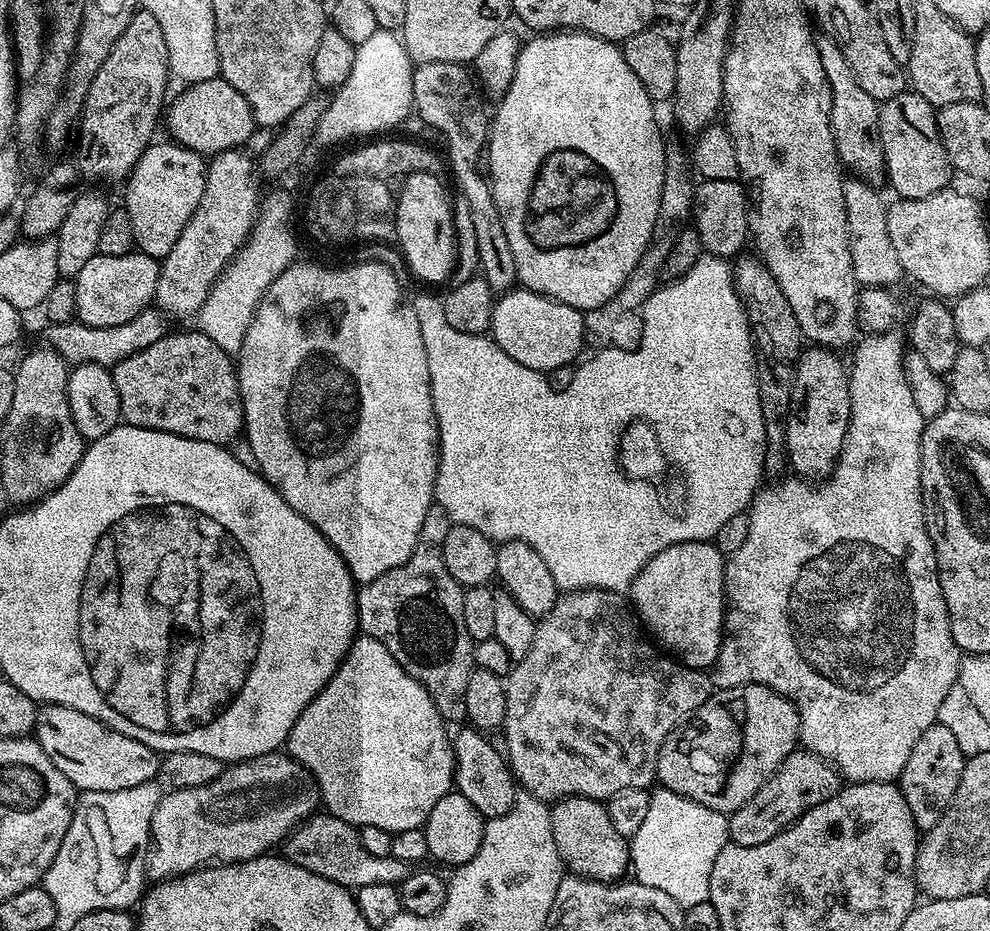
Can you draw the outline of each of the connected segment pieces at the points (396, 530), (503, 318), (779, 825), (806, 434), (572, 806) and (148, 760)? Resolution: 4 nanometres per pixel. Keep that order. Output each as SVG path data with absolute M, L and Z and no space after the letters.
M292 263L285 272L278 274L278 278L274 278L274 282L264 291L264 296L260 300L254 318L250 322L250 330L246 330L246 338L242 342L242 350L238 354L240 401L244 407L243 435L247 439L250 450L254 450L254 458L258 458L260 475L267 480L270 486L274 486L274 490L278 490L278 494L282 494L282 498L286 498L286 502L290 502L290 506L294 506L294 510L298 510L298 514L302 514L302 518L306 518L306 522L313 524L327 538L330 546L334 546L334 550L342 558L342 562L346 562L346 566L357 585L369 584L374 582L374 578L378 578L378 574L386 574L386 570L394 570L394 566L402 566L402 562L406 562L410 558L410 554L414 551L417 544L420 543L422 522L426 522L426 510L430 510L436 495L436 471L438 470L438 458L440 457L440 435L436 425L434 402L430 394L430 366L426 362L426 346L422 346L422 330L418 330L418 318L414 318L414 310L411 303L406 299L406 296L404 300L404 292L400 289L400 284L396 281L395 274L386 265L352 264L349 268L323 268L320 264L300 263Z
M520 286L503 293L492 306L490 335L514 362L545 374L575 361L584 342L584 312Z
M807 750L791 752L758 794L728 816L729 841L738 846L762 846L762 842L770 842L770 838L794 824L799 816L806 814L806 810L826 802L826 798L834 798L841 787L840 773L827 760Z
M819 346L809 347L801 351L800 360L796 363L796 377L794 378L794 394L792 395L792 413L788 419L786 430L786 460L797 477L809 482L823 481L836 466L836 460L844 445L848 433L848 423L852 417L852 395L848 378L850 375L846 364L839 360L837 353L830 348Z
M566 796L551 805L550 830L554 834L554 846L558 846L560 860L571 875L585 876L587 880L603 880L616 882L624 871L630 868L629 841L618 830L614 830L614 822L610 822L607 807L601 801L591 800L585 796Z
M43 705L36 713L34 738L40 743L42 750L46 750L50 762L54 762L54 766L58 766L58 770L62 770L62 774L66 774L66 778L70 778L72 785L81 793L130 790L130 786L153 783L162 772L161 753L106 726L98 718L90 718L90 714L82 714L82 710L74 710L70 706Z

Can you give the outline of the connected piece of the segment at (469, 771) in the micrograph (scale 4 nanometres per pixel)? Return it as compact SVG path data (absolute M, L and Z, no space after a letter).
M464 726L460 733L455 733L452 749L456 755L455 791L460 792L470 801L470 806L478 810L481 816L491 818L506 814L514 806L518 783L503 751L491 744L489 737L476 731L471 726Z

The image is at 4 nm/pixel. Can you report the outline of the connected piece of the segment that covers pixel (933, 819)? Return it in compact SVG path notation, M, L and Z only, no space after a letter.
M938 722L932 724L918 742L914 742L914 750L910 750L910 758L902 770L898 787L906 798L906 806L910 806L910 814L914 814L917 829L933 828L940 821L958 790L965 759L962 750L958 750L954 734Z

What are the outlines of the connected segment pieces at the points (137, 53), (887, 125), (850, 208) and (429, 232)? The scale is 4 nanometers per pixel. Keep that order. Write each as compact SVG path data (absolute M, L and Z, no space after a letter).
M138 10L126 22L126 30L122 30L118 42L106 54L106 62L98 74L94 74L94 82L90 82L88 93L84 96L82 115L78 120L78 136L80 132L80 175L88 180L120 180L123 181L138 162L138 158L153 143L156 123L161 123L162 109L166 104L164 91L168 88L170 73L168 71L168 51L166 37L162 34L162 26L158 26L158 18L154 14Z
M905 90L894 98L880 104L880 141L884 151L884 167L887 183L892 183L895 195L902 200L930 198L935 192L945 191L949 187L948 172L950 165L946 146L942 146L940 131L936 125L937 109L926 98L922 98L915 90Z
M848 178L844 181L850 258L854 262L857 285L886 288L896 286L902 280L902 273L898 254L894 251L894 242L890 242L890 230L886 230L886 200L872 188L875 187L867 180Z
M410 174L403 177L404 189L396 196L396 241L404 251L404 260L408 268L420 280L428 284L440 284L452 272L452 259L456 256L456 240L452 237L452 204L448 201L445 181L430 174Z

